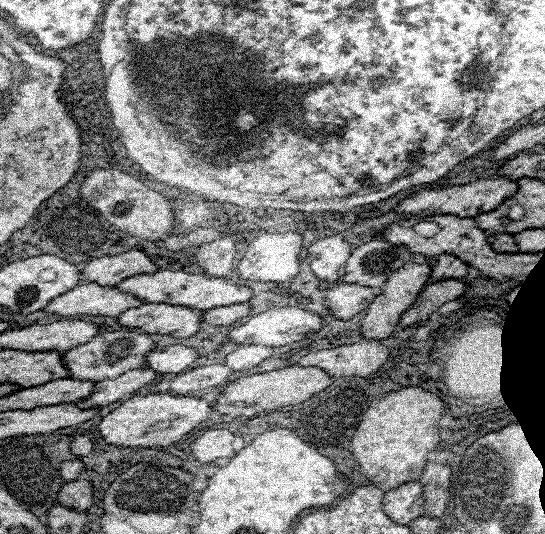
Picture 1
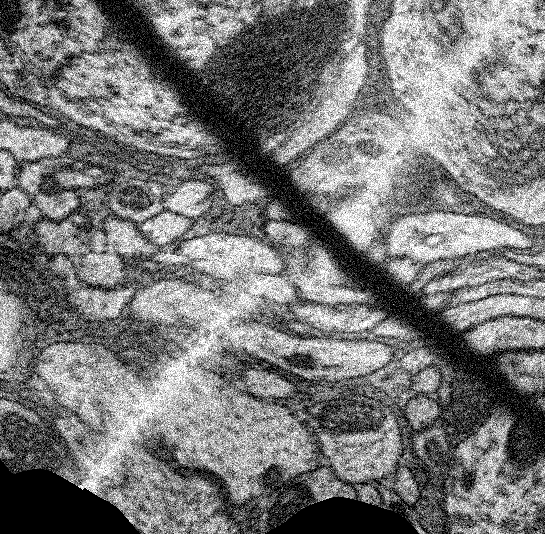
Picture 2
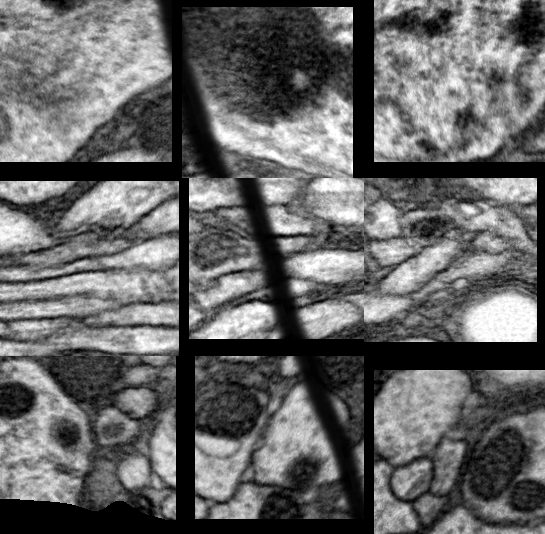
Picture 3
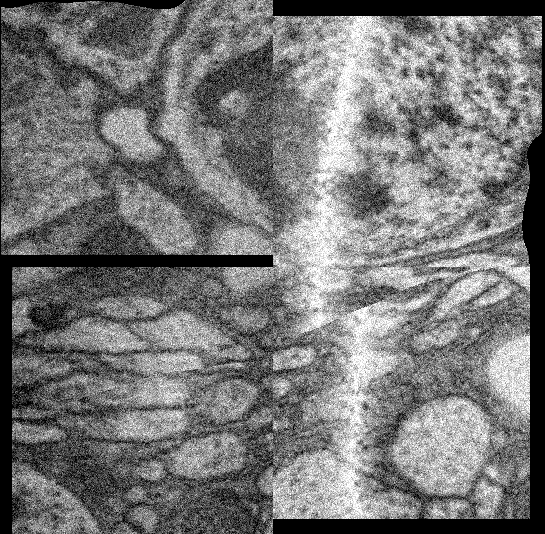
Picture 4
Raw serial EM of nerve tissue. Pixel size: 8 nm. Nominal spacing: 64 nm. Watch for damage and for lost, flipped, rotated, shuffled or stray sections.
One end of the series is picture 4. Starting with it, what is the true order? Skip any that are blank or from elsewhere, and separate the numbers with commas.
4, 1, 3, 2

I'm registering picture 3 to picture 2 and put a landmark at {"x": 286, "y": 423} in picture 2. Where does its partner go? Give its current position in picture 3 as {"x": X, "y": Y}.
{"x": 288, "y": 413}

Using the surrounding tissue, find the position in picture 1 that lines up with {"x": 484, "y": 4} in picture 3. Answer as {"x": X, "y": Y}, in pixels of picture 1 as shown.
{"x": 434, "y": 54}

